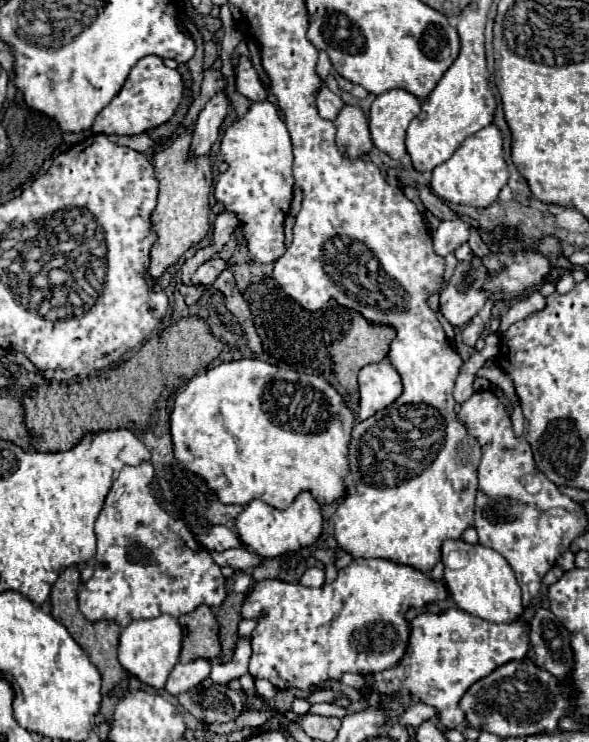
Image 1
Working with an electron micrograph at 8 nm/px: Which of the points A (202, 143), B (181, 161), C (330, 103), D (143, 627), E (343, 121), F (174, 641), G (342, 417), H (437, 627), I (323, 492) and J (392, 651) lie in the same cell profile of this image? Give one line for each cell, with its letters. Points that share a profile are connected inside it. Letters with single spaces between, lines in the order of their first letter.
A
B
C
D F
E
G I
H
J

